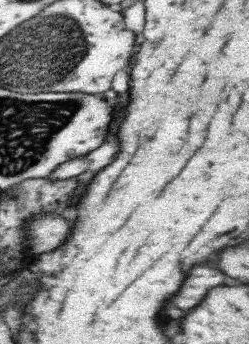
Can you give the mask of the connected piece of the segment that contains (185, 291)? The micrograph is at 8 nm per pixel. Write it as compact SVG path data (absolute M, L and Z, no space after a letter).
M195 266L195 268L191 268L183 286L175 292L175 296L171 296L171 304L175 304L181 310L189 310L203 300L203 296L207 294L209 288L225 286L225 284L227 284L227 278L221 270Z

